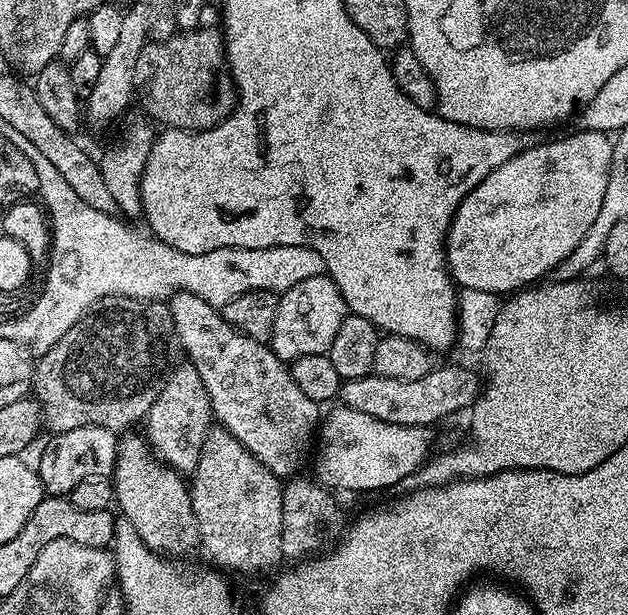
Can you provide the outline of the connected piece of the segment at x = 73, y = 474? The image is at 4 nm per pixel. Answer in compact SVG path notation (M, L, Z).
M84 426L71 428L71 432L53 434L50 442L41 450L41 459L35 462L35 469L41 478L41 486L49 496L68 496L75 484L91 476L112 475L117 463L118 435L107 428Z

